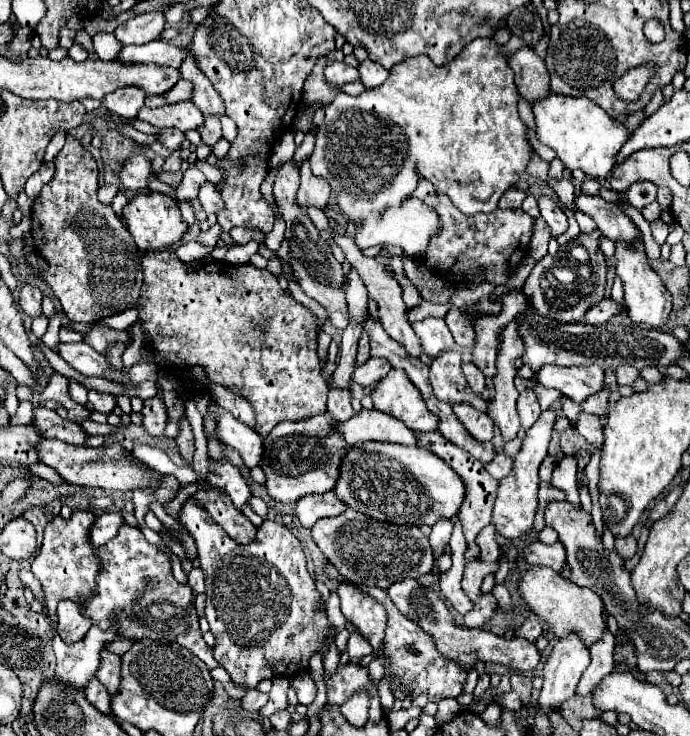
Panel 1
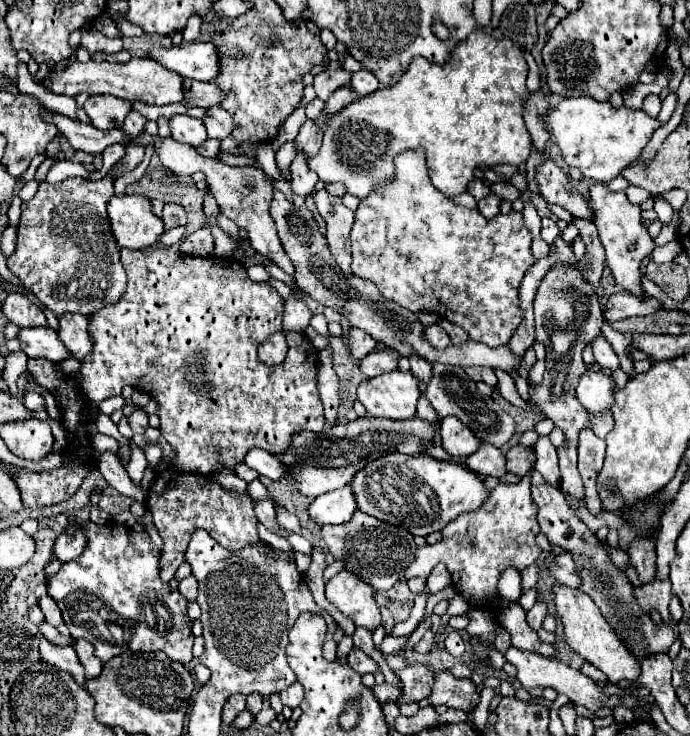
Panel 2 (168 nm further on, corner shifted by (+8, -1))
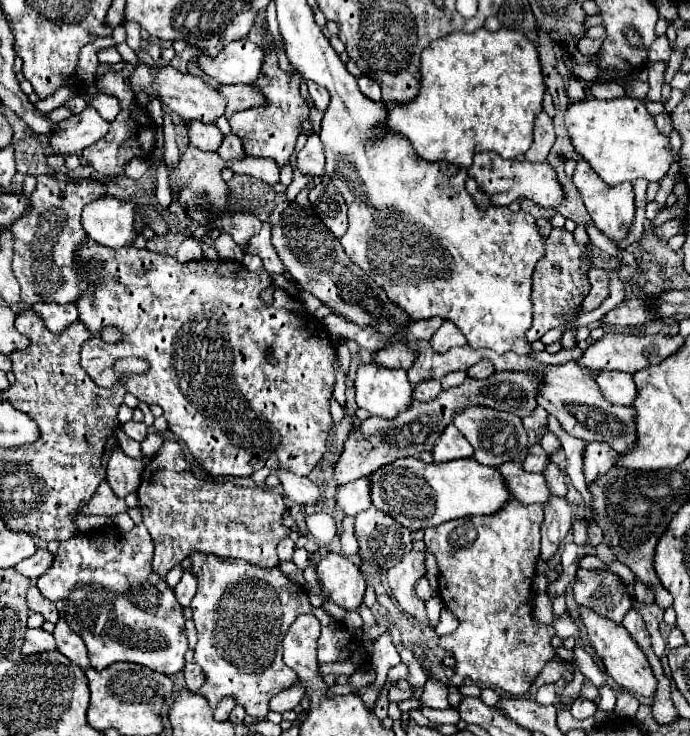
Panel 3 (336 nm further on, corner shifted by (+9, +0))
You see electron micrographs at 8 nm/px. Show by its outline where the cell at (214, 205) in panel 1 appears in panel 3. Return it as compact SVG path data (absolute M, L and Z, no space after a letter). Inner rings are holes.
M263 222L263 228L259 234L255 234L251 238L251 242L247 242L247 248L245 248L247 254L257 254L261 260L263 260L263 266L267 272L271 274L283 274L283 266L281 266L281 260L277 258L277 252L273 250L273 244L271 244L271 226L267 222Z

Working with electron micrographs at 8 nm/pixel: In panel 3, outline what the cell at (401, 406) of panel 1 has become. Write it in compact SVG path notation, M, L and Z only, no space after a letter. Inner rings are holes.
M365 364L357 370L355 400L373 416L395 418L413 402L413 386L405 370Z

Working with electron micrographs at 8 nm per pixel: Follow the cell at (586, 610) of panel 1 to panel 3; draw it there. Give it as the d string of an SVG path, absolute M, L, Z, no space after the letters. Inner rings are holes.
M579 606L579 618L583 622L583 626L587 628L587 636L589 636L589 644L593 646L593 650L597 652L597 656L603 660L607 674L621 684L623 688L641 694L641 696L653 696L655 688L657 688L657 680L653 676L653 670L645 658L645 654L641 652L641 648L633 642L631 634L617 622L611 622L605 616L599 616L597 612Z

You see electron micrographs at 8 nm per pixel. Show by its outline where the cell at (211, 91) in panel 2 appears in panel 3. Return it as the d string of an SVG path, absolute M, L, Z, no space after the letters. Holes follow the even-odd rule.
M221 84L217 88L217 92L227 98L225 116L231 116L233 112L245 110L249 106L261 106L261 102L263 102L261 94L257 94L257 90L253 90L253 86L249 86L249 84L233 84L233 86Z

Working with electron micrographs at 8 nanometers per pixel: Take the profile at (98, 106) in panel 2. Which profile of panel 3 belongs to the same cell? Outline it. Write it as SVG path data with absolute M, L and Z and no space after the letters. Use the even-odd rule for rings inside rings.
M87 106L77 116L63 120L61 126L63 126L61 136L51 134L49 144L55 150L55 154L67 156L67 154L79 154L83 148L103 138L111 124L103 120L93 106Z

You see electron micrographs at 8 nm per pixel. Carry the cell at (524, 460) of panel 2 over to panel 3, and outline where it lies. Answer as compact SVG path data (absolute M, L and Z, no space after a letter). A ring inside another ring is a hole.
M533 444L533 446L529 446L529 454L525 456L525 460L521 464L523 464L523 470L527 470L527 472L543 472L547 462L549 462L549 456L541 450L539 444Z

